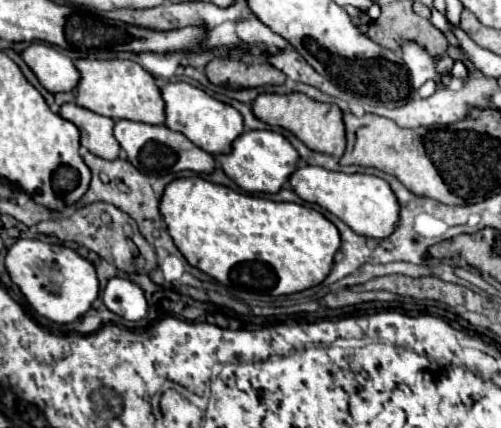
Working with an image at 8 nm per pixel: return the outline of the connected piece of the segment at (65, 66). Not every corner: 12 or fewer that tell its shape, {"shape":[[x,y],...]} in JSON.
{"shape":[[47,44],[21,58],[51,94],[79,82],[75,64]]}

